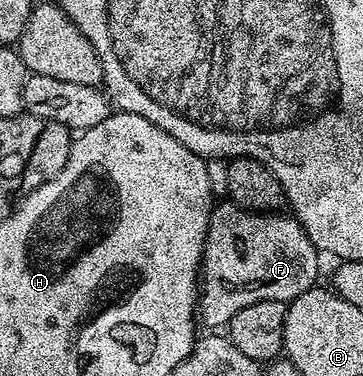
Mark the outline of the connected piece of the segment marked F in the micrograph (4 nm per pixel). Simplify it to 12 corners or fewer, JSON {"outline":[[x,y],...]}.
{"outline":[[213,205],[198,318],[227,327],[317,285],[295,216]]}

